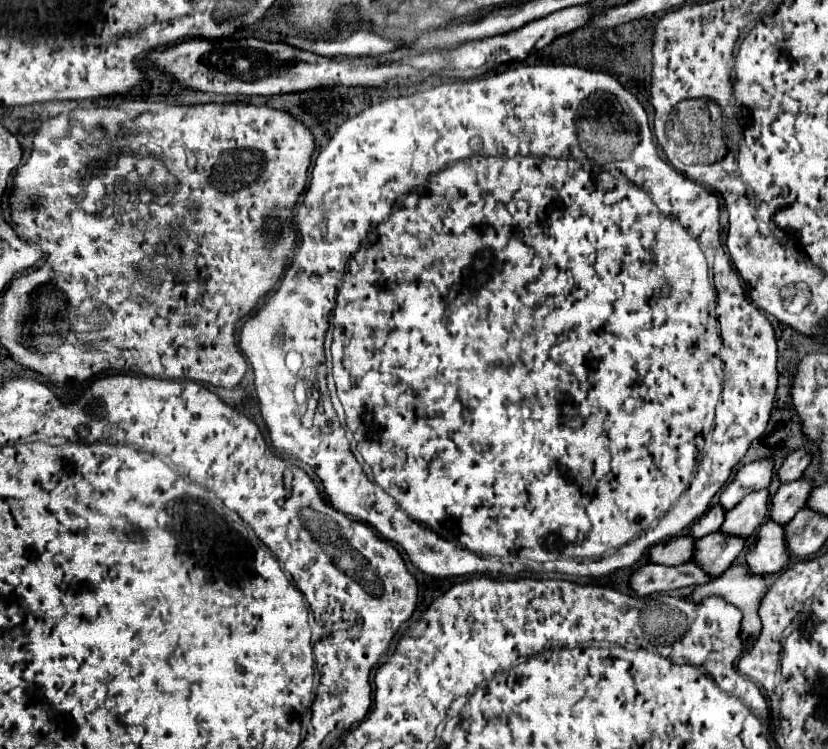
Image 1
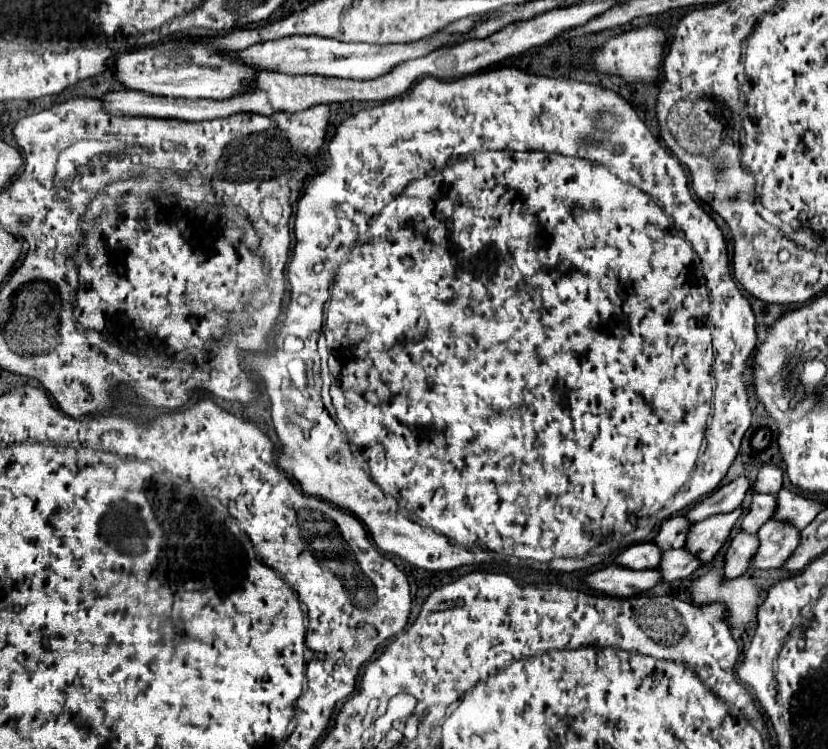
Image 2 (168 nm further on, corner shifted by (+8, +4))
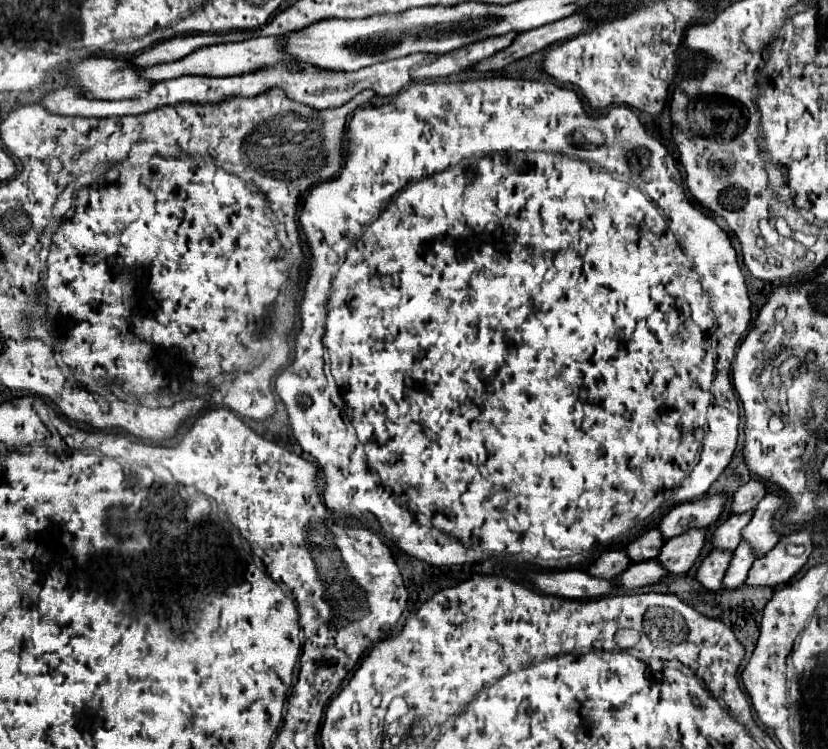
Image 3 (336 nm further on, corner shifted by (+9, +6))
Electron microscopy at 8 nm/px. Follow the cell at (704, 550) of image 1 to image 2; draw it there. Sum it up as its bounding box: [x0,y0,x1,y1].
[660,548,702,582]

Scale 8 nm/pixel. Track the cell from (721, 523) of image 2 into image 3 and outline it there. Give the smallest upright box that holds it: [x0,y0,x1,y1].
[657,530,705,574]

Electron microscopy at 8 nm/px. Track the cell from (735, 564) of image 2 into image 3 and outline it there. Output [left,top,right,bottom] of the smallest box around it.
[695,550,733,592]

